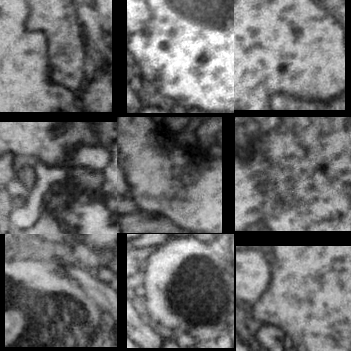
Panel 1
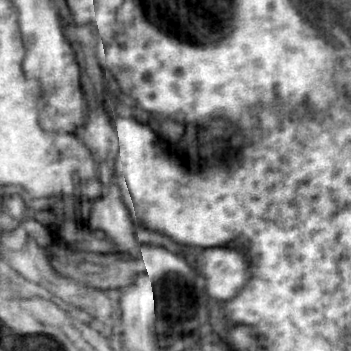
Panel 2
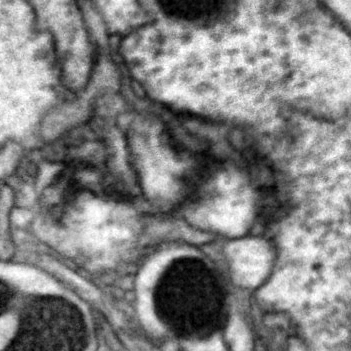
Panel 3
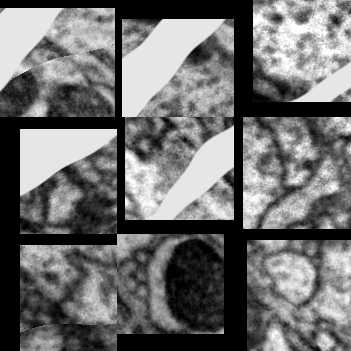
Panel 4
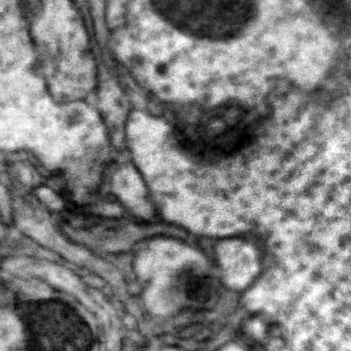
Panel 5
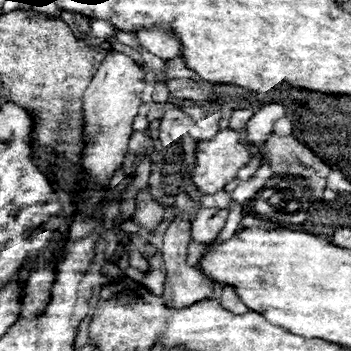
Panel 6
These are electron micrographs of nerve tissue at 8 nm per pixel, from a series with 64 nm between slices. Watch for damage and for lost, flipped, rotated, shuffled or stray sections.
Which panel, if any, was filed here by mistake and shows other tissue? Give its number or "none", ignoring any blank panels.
6

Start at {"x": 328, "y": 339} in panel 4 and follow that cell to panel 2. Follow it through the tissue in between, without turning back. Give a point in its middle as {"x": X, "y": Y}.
{"x": 245, "y": 339}

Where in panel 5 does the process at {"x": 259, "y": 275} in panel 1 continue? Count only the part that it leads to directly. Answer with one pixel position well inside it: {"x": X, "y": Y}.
{"x": 239, "y": 262}

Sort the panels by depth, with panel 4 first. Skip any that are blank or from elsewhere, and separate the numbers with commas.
4, 3, 1, 2, 5

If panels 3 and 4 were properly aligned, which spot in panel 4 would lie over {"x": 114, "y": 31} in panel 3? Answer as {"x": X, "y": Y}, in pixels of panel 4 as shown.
{"x": 337, "y": 138}

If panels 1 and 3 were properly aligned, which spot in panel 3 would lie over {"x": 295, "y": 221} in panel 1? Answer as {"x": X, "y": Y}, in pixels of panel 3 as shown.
{"x": 295, "y": 225}

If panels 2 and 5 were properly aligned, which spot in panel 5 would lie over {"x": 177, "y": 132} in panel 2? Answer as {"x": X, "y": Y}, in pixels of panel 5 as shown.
{"x": 192, "y": 123}

